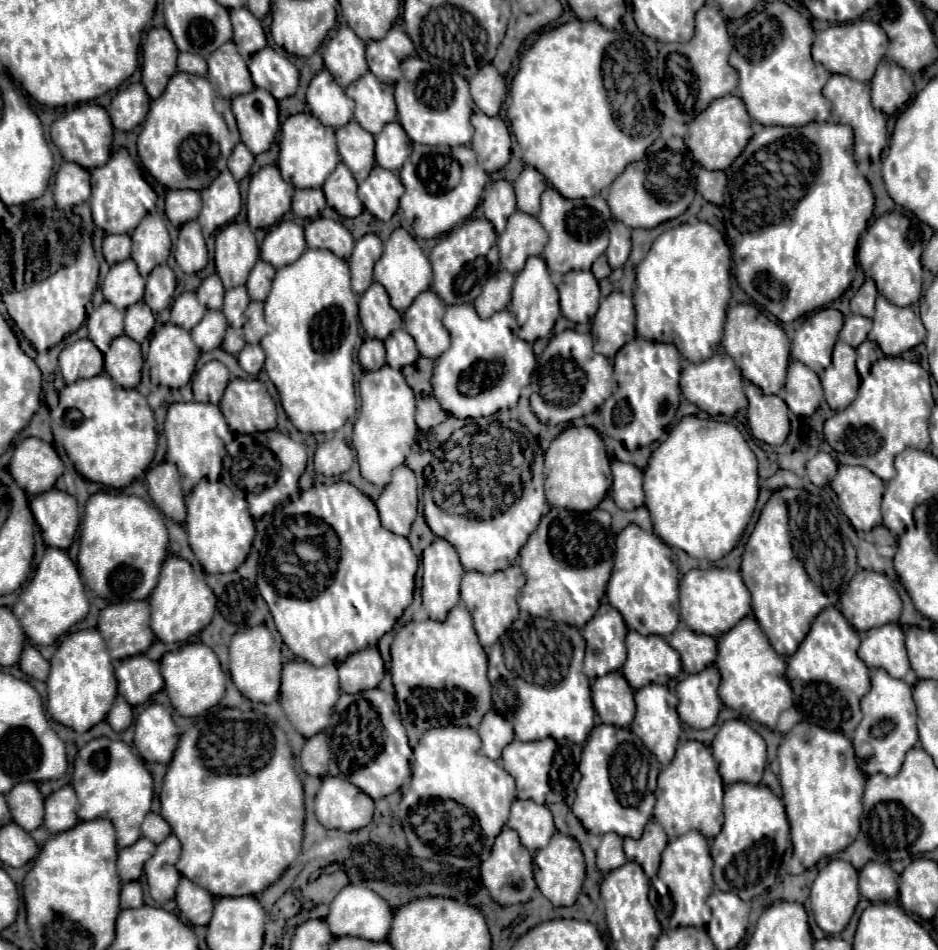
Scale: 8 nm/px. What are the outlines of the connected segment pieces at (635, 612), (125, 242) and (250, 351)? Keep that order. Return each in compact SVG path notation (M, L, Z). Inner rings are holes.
M628 524L616 538L614 568L610 582L606 586L606 596L610 604L622 614L628 628L644 636L648 634L670 636L678 626L678 568L672 560L672 550L654 532L646 532L636 524Z
M108 234L104 238L104 246L102 246L106 262L116 264L116 262L130 258L130 246L132 246L132 242L130 242L128 234Z
M246 344L244 350L238 354L238 362L248 374L256 376L264 366L264 350L258 344Z

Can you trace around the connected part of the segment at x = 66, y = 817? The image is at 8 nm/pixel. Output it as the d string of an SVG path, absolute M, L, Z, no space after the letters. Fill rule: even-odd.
M64 786L52 792L46 798L46 814L44 814L44 826L48 828L48 832L56 834L72 828L78 822L76 808L78 800L72 786Z

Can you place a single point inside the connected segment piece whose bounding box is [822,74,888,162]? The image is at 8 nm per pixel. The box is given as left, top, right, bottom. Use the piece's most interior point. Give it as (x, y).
(850, 99)

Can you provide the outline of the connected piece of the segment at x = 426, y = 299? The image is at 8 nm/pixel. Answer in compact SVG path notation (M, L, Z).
M422 292L404 312L404 328L414 338L422 356L436 360L448 346L450 338L442 326L444 304L434 292Z

